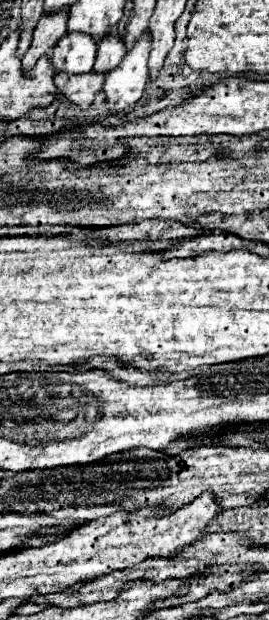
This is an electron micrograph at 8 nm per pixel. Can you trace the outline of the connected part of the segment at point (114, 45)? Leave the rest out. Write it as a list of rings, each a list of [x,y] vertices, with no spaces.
[[[117,34],[103,36],[99,40],[99,52],[97,52],[97,60],[95,60],[93,72],[105,74],[105,72],[113,70],[121,62],[125,52],[127,52],[127,48],[123,46],[123,42],[121,42],[121,38]]]

